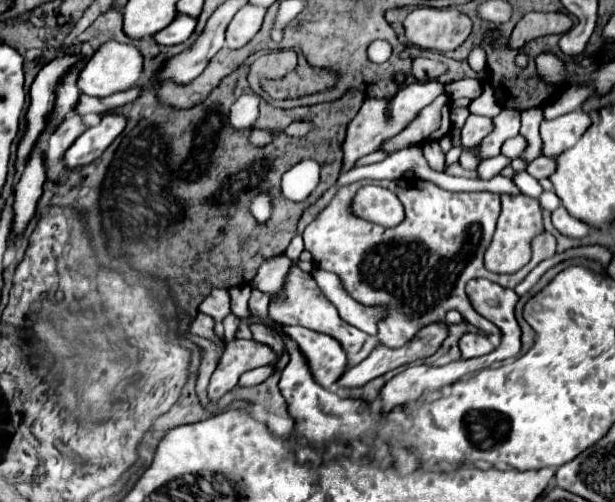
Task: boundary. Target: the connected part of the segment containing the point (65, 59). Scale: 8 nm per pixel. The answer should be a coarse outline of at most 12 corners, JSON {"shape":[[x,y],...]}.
{"shape":[[58,55],[30,89],[28,133],[18,147],[18,173],[46,127],[56,81],[80,57]]}

